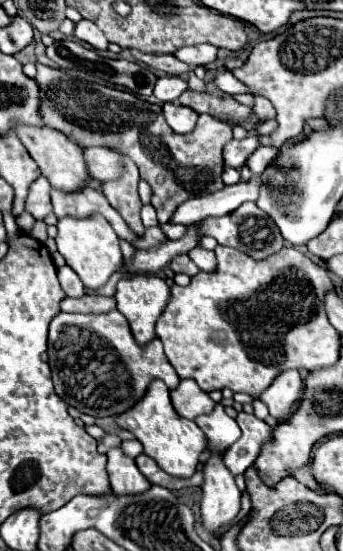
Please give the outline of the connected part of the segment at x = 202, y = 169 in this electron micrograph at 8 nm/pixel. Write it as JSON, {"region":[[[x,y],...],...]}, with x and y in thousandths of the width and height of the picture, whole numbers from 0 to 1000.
{"region":[[[108,116],[102,145],[120,160],[114,200],[131,229],[184,240],[242,269],[312,265],[370,279],[399,298],[411,323],[446,341],[440,370],[452,374],[469,407],[493,403],[528,367],[633,348],[656,338],[644,327],[656,305],[650,269],[673,254],[673,232],[615,207],[580,207],[563,240],[510,243],[487,229],[464,189],[434,189],[382,167],[213,142],[195,131],[125,116]]]}

